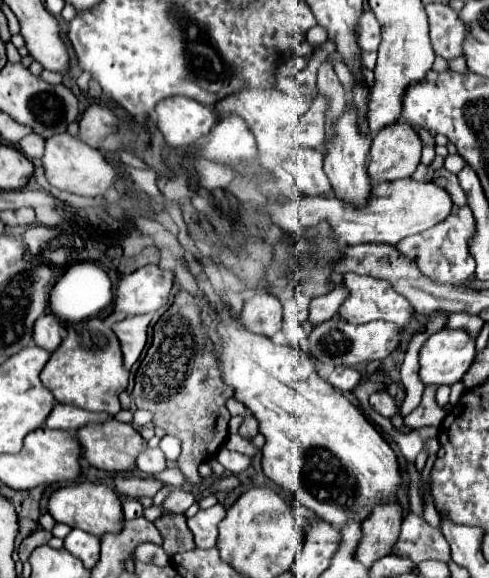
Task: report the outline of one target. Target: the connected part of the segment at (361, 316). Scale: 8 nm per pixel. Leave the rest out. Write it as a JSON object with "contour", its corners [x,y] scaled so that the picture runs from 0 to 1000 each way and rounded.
{"contour":[[[706,476],[706,493],[714,500],[714,517],[693,531],[693,545],[706,555],[714,555],[714,559],[718,555],[722,559],[796,555],[796,559],[808,559],[820,569],[828,569],[840,559],[840,552],[849,545],[849,535],[787,483],[767,483],[767,479],[755,479],[755,476]]]}

